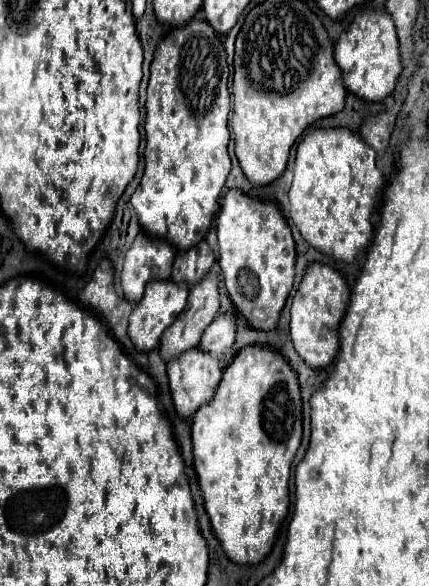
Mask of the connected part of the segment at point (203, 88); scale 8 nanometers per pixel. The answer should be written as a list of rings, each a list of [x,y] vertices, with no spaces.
[[[190,19],[182,27],[174,27],[156,47],[154,61],[150,67],[148,99],[146,99],[146,169],[140,181],[140,191],[134,191],[130,203],[138,215],[138,221],[146,233],[152,237],[164,237],[168,243],[180,249],[190,249],[200,243],[214,215],[218,213],[218,199],[226,177],[230,173],[228,157],[228,111],[230,111],[230,91],[228,91],[228,63],[226,51],[218,33],[210,27],[206,19]]]

